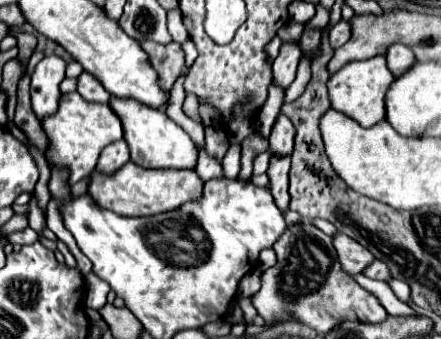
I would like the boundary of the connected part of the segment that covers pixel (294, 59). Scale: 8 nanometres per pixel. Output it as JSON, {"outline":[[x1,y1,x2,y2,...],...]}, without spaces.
{"outline":[[285,43,273,61,273,85,287,89,295,81,299,59,301,51,297,51,297,43]]}

